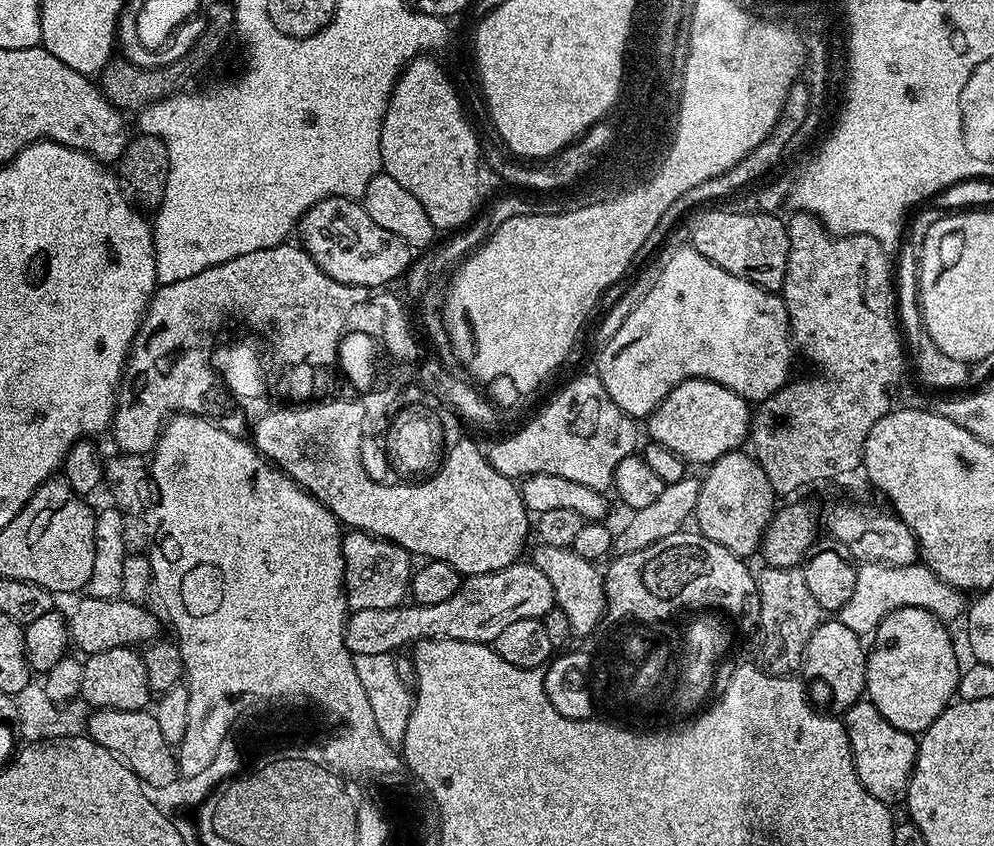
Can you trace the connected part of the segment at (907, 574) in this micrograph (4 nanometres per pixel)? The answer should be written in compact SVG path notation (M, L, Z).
M923 563L890 567L884 564L863 564L857 569L854 591L838 618L844 626L861 636L875 633L881 619L896 608L920 608L947 622L963 617L968 608L967 597L959 589L942 583Z

